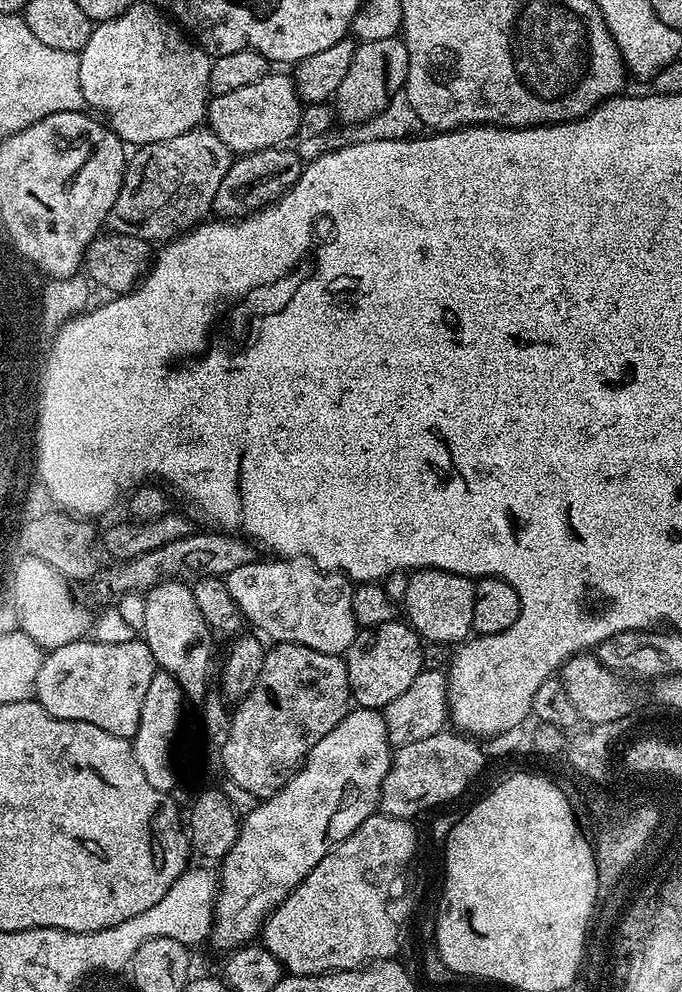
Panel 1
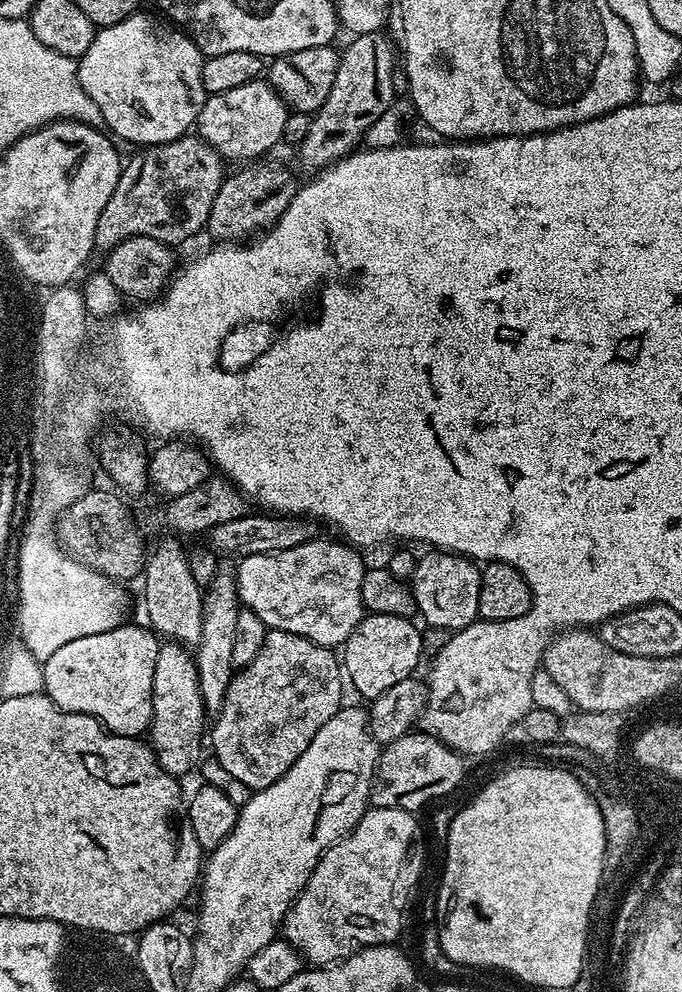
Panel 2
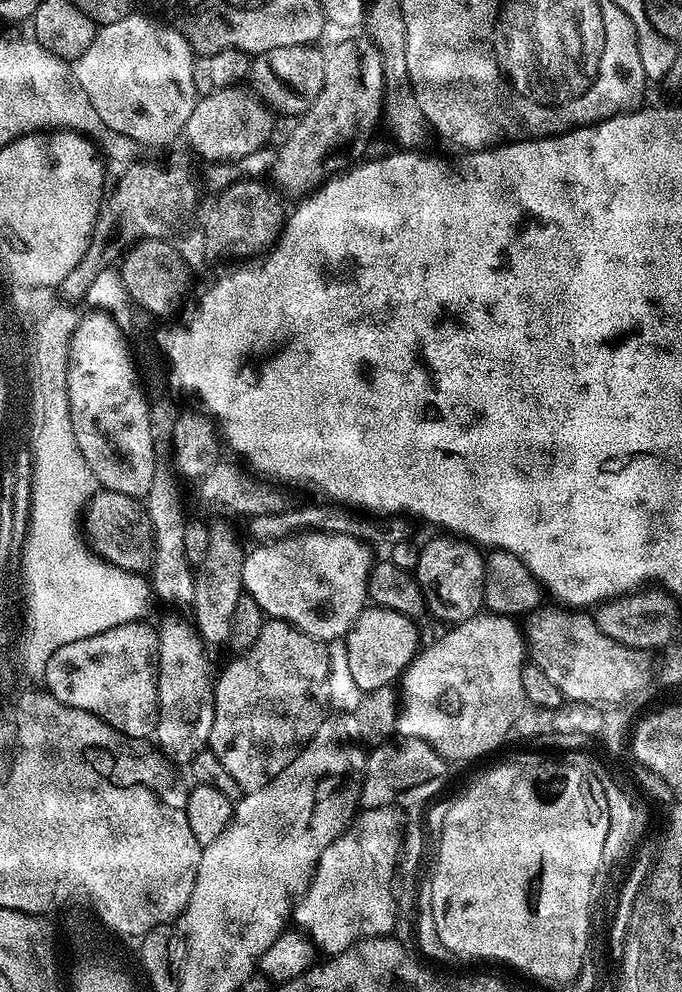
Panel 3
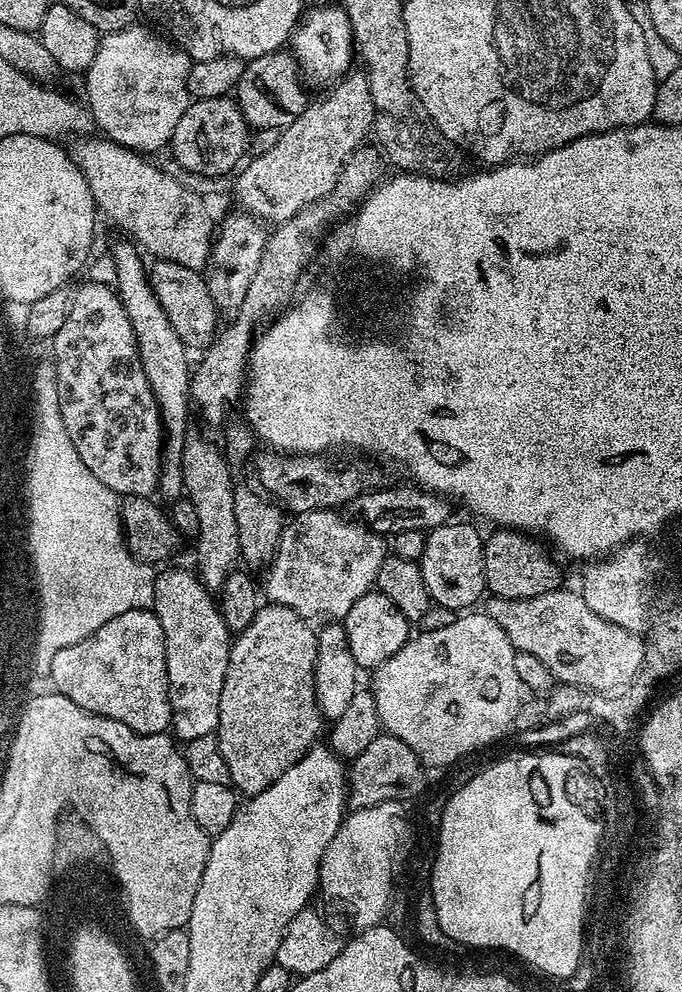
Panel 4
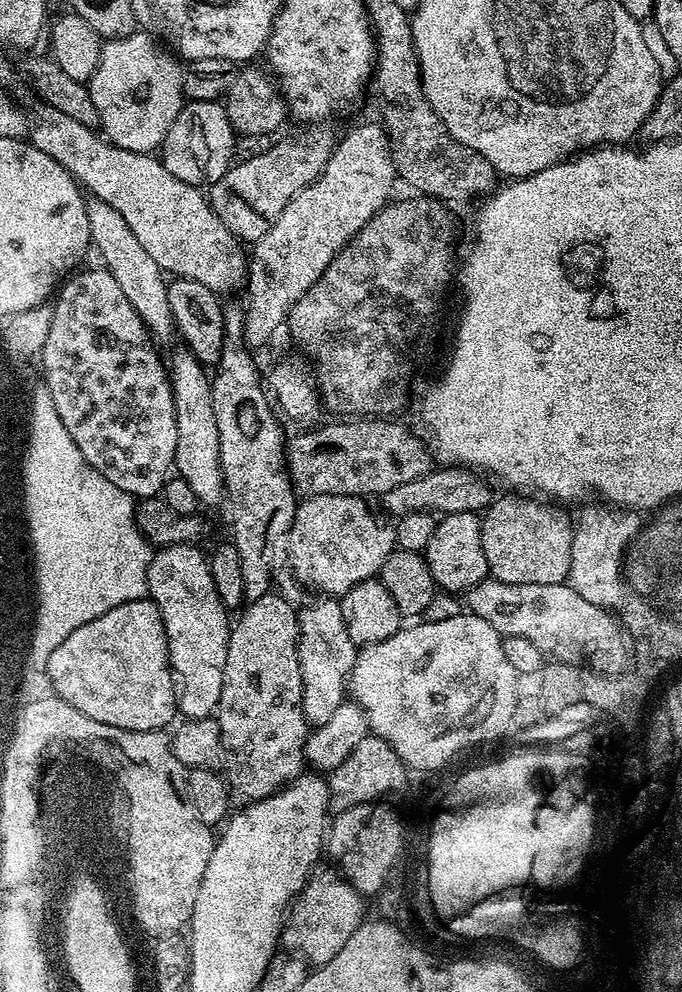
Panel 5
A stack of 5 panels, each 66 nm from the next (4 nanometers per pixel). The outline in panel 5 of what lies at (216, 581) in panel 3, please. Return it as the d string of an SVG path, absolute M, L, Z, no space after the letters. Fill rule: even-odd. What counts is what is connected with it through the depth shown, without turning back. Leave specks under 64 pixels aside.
M185 346L178 347L170 360L170 379L174 394L174 410L178 422L178 446L176 463L178 476L194 490L199 503L216 504L225 499L224 478L219 460L219 434L214 418L212 381L205 365ZM204 372L207 372L204 373Z

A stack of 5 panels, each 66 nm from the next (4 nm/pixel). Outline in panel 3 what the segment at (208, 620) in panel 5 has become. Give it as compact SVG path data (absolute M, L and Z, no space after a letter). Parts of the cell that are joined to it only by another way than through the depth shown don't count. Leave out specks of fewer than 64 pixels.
M168 616L158 624L158 675L160 716L156 719L155 743L173 765L191 765L193 758L208 748L210 726L214 726L216 685L208 661L209 649L191 619Z

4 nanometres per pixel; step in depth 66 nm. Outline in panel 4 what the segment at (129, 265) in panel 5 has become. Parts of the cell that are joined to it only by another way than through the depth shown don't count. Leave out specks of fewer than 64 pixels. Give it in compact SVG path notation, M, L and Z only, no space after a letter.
M127 243L116 244L110 249L116 271L114 289L130 318L130 326L134 326L134 338L138 346L142 370L150 382L150 390L160 407L160 421L164 424L164 442L160 449L158 492L159 495L165 496L166 501L173 502L185 495L182 450L187 431L185 428L188 422L188 408L190 410L190 365L188 366L190 352L182 342L182 338L178 338L178 334L174 334L174 326L170 326L170 318L166 318L162 306L155 294L152 293L152 286L148 282L145 257L138 251L135 243Z

